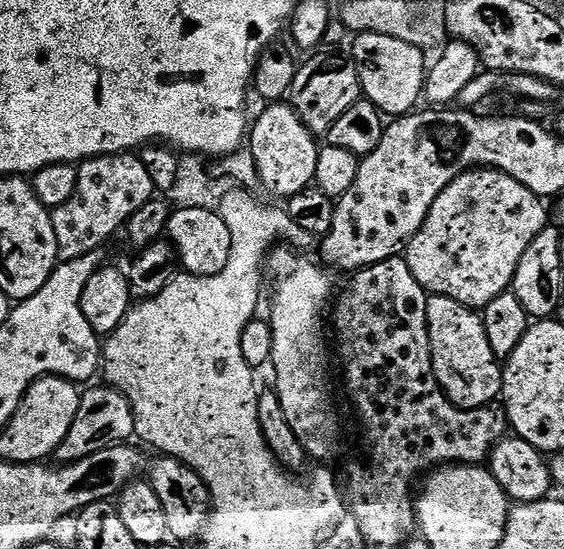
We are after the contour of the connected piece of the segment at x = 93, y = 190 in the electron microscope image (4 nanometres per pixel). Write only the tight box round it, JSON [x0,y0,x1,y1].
[51,153,157,262]

